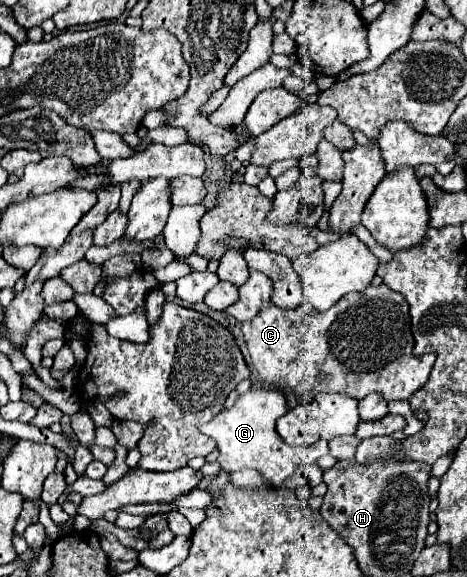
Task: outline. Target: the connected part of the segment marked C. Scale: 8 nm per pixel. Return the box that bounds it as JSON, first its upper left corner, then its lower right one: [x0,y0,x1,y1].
[241,285,435,405]

